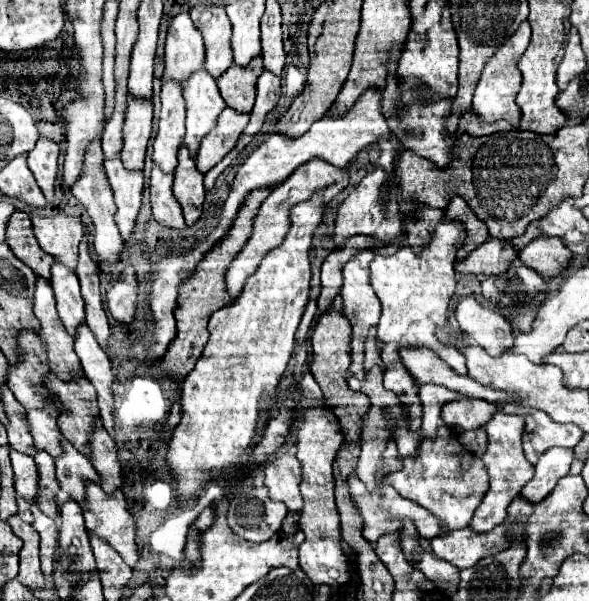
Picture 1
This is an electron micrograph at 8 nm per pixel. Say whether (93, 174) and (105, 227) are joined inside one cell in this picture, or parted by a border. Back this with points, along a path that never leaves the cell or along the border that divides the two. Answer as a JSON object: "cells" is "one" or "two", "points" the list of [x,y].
{"cells":"one","points":[[103,200]]}

